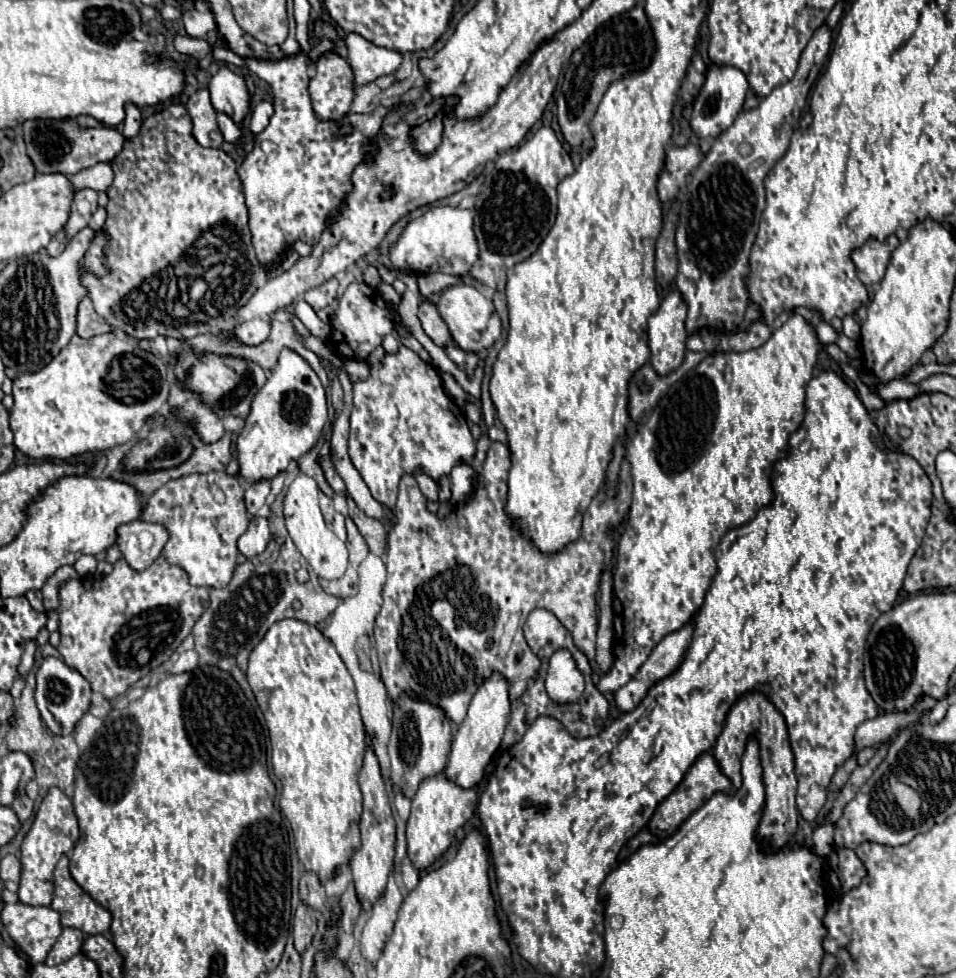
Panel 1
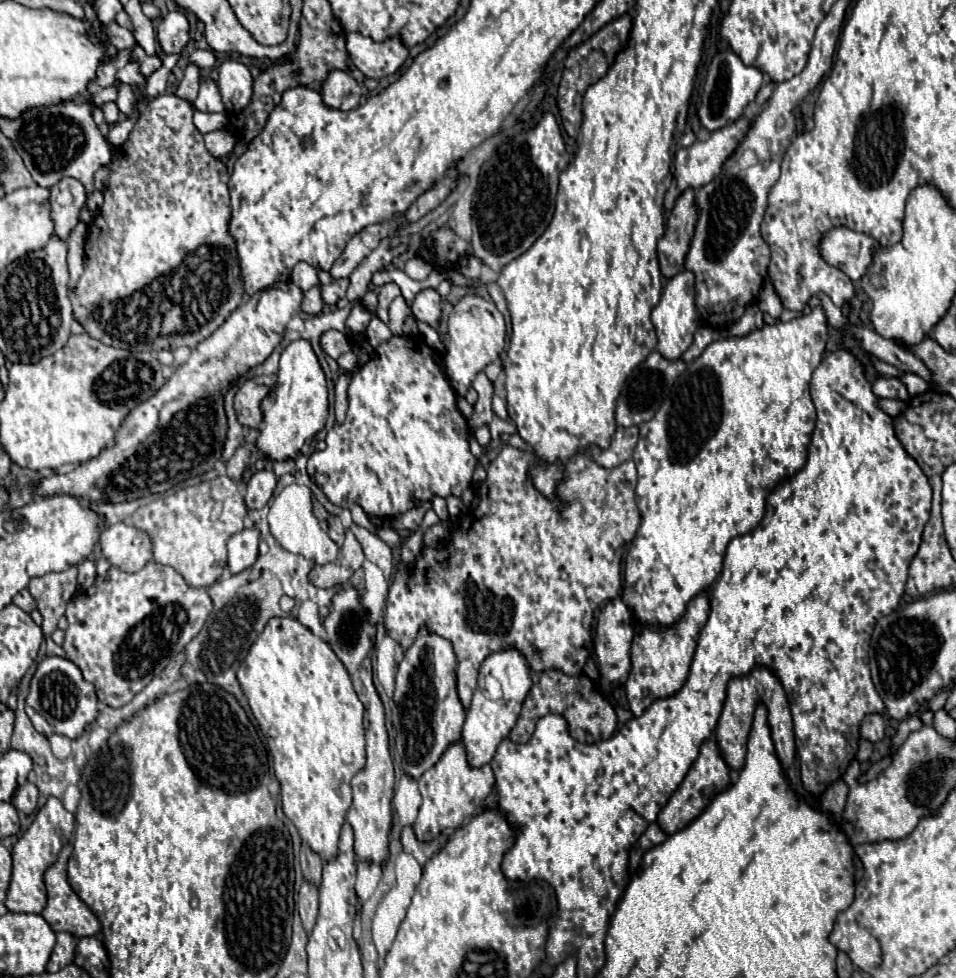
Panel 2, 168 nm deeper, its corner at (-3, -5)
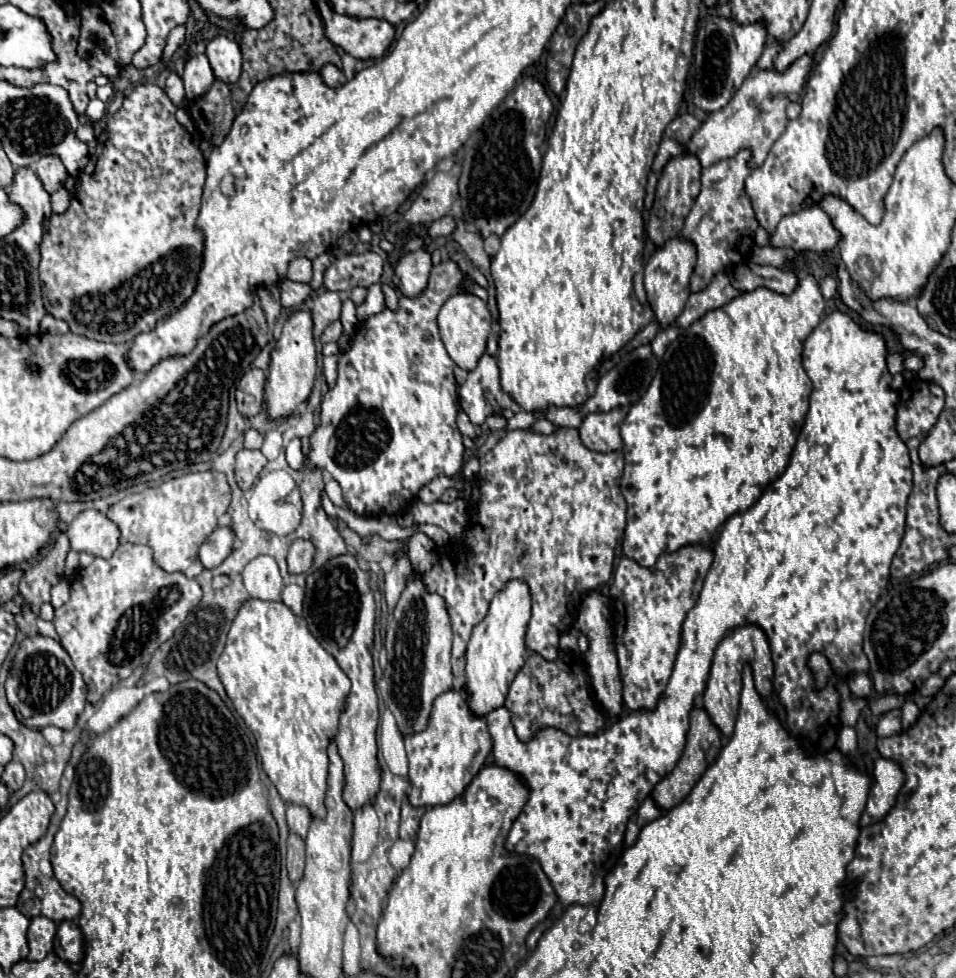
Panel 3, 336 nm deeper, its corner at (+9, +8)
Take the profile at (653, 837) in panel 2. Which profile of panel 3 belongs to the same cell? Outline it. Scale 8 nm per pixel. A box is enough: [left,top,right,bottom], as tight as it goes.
[638,798,662,822]

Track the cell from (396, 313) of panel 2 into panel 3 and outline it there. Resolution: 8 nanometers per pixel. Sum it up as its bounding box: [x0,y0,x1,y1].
[356,284,384,322]

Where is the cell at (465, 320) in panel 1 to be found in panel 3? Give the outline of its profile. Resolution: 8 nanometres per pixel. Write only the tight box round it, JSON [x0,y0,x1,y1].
[438,294,490,370]

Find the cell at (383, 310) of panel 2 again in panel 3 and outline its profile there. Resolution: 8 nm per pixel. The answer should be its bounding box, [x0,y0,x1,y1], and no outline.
[324,252,382,290]

